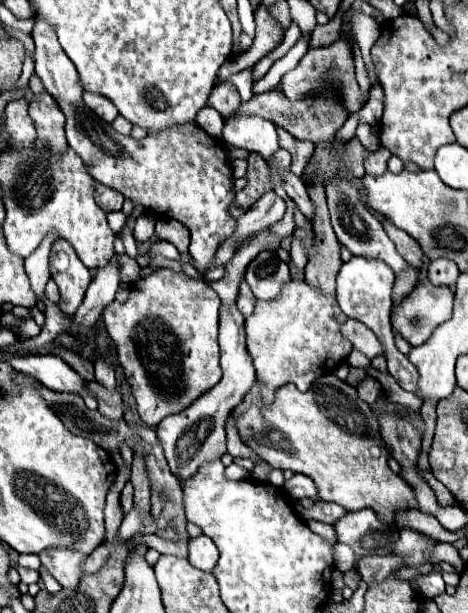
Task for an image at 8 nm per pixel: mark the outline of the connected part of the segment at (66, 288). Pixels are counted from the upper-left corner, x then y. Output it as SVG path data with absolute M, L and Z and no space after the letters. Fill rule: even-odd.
M64 239L52 245L50 273L60 289L58 305L61 311L73 316L84 301L88 285L92 283L92 273L82 265L74 249Z

